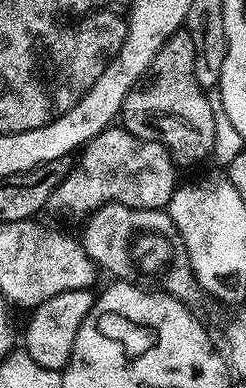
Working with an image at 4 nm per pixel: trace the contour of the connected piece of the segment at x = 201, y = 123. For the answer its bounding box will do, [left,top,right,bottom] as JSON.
[121,29,213,160]

